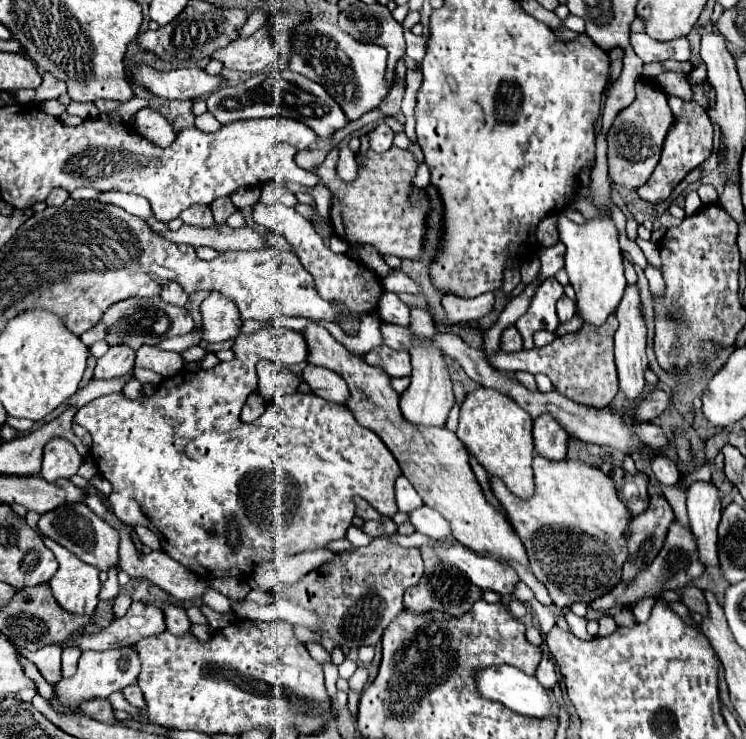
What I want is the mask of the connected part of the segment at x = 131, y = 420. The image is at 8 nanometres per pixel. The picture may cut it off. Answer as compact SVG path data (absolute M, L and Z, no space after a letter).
M266 327L258 333L252 335L244 335L240 333L234 341L234 359L228 363L218 363L216 367L208 369L208 371L180 371L178 375L166 379L160 383L160 387L156 389L156 393L152 397L140 397L140 399L126 399L120 393L112 393L112 395L104 395L98 397L94 401L90 401L88 405L84 405L82 409L78 409L78 413L74 415L74 419L78 421L78 425L86 427L94 439L92 443L92 455L94 461L98 465L98 471L102 477L106 477L114 491L108 497L112 503L112 509L116 513L116 517L128 525L146 525L148 529L156 529L156 535L162 541L162 549L174 557L176 561L180 561L186 569L198 573L198 567L206 569L206 575L212 577L218 571L228 573L228 575L246 575L252 573L258 565L272 561L274 555L278 553L300 553L306 549L320 549L326 547L328 541L334 539L344 539L346 529L352 523L354 517L354 503L352 503L352 495L357 495L368 501L380 515L384 517L392 517L398 507L396 507L396 499L394 499L394 481L402 475L400 473L400 465L396 463L394 455L388 451L388 447L382 443L382 439L372 433L370 429L362 427L350 413L350 409L346 405L338 405L332 401L326 401L322 397L314 397L314 395L288 395L288 397L280 397L272 403L268 403L266 411L262 413L262 417L258 417L252 423L242 423L240 421L240 411L248 399L248 395L254 391L256 387L256 363L262 359L288 359L288 363L302 363L306 361L306 341L298 331L290 331L290 329L278 329L278 327Z

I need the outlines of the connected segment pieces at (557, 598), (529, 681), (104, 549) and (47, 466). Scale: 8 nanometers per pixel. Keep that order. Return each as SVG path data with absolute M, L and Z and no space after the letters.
M534 455L536 493L530 501L514 497L498 477L490 477L490 485L498 501L504 505L510 521L522 539L530 569L540 583L546 585L554 605L592 603L610 593L622 577L622 565L628 557L626 531L630 515L620 501L614 481L600 469L592 469L578 461L546 461Z
M510 665L486 667L486 669L480 669L474 679L476 679L478 695L488 701L500 701L508 709L522 715L532 715L532 717L546 717L546 713L552 713L548 691L536 681L536 677L526 675L516 667L510 667Z
M62 505L62 509L54 509L54 513L44 513L38 521L38 531L58 541L62 547L66 547L82 561L94 565L100 571L120 569L120 557L118 557L120 533L114 527L110 527L102 517L94 515L92 509L86 505L66 505L66 507Z
M54 437L44 447L44 461L40 475L50 483L56 479L70 479L78 473L78 467L82 465L82 457L76 451L76 447L60 437Z

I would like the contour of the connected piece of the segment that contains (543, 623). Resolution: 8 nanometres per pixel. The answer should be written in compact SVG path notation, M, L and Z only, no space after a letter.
M535 598L532 599L530 605L533 611L537 614L542 633L547 634L556 624L556 619L554 614L547 606L541 604Z

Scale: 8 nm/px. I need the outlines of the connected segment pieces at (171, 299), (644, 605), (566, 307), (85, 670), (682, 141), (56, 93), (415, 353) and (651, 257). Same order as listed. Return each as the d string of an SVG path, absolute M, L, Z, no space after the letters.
M162 281L160 297L162 297L166 303L178 305L178 307L184 307L184 303L186 303L186 293L182 291L182 287L180 287L176 281Z
M644 599L644 601L640 601L640 603L632 609L632 613L634 613L634 617L636 617L638 623L644 623L646 617L650 617L652 605L654 605L654 599Z
M564 295L564 297L558 301L558 317L560 317L560 323L572 319L572 317L574 317L574 311L576 311L574 301Z
M122 647L122 649L114 649L114 651L104 651L104 653L82 653L80 655L80 663L78 663L78 671L74 677L70 679L62 679L56 687L54 687L54 697L56 697L56 705L52 705L54 711L58 713L74 713L74 709L78 709L84 701L90 699L104 699L114 691L120 691L132 683L136 683L136 677L140 673L140 661L138 655L134 653L134 649Z
M672 95L668 97L668 105L670 105L670 109L672 109L672 113L676 117L676 123L674 123L674 127L670 129L670 133L666 137L658 167L654 169L654 173L646 181L646 185L642 185L638 189L638 195L644 201L650 201L650 203L660 203L660 201L668 199L668 195L674 191L674 187L692 169L696 169L700 163L704 163L712 153L712 123L710 123L708 113L696 101L686 103L686 101L682 101L678 97L672 97Z
M52 73L42 75L42 85L32 91L36 95L36 103L42 103L46 99L58 99L62 93L66 93L66 83L54 79Z
M410 307L410 331L414 337L422 339L420 345L410 347L410 359L412 359L412 373L410 373L410 387L400 395L400 409L406 421L416 425L430 425L430 427L444 427L448 413L454 405L454 393L452 383L448 375L446 357L432 345L432 337L436 333L434 329L434 317L426 309Z
M636 237L636 243L640 245L640 249L642 249L642 251L644 251L644 255L648 257L648 261L650 261L654 267L660 267L656 245L654 245L654 243L650 243L650 241L644 241L644 239L640 239L640 237Z

